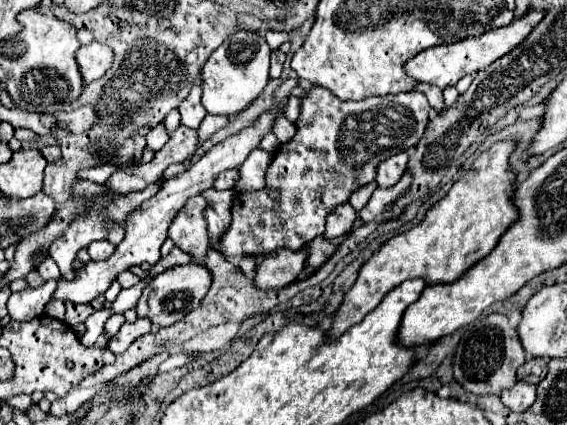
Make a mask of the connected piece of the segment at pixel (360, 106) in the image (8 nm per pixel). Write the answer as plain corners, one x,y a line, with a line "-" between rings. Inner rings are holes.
313,87
307,89
301,97
301,113
295,121
295,137
283,145
279,145
273,163
267,169
267,185
259,191
251,193
239,193
235,195
231,213
231,229
221,237
217,243
217,249
225,257
241,257
241,255
253,255
253,257
241,257
239,271
247,273
249,277
255,277
259,255
267,255
277,249
291,249
299,251
307,243
311,243
315,237
323,235
325,231
325,219
327,215
341,203
349,201
351,193
359,187
375,181
375,169
381,161
387,157
393,157
401,151
407,151
409,147
415,147
419,139
425,133
425,127
429,123
429,111
431,105
427,97
419,91
409,93
397,93
387,97
371,97
363,101
339,101
329,89
-
269,191
279,191
279,199
271,199

